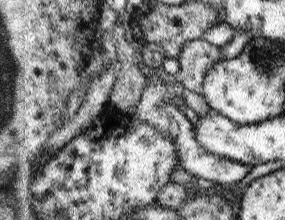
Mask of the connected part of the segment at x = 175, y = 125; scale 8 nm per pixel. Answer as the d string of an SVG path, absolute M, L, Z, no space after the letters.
M146 88L141 103L138 105L137 119L142 122L148 122L152 126L158 126L162 130L164 136L169 136L177 144L180 151L181 162L183 168L192 172L196 177L212 180L223 185L237 184L240 180L244 180L252 170L253 166L244 164L237 160L229 159L219 154L210 152L196 136L194 124L190 122L186 113L182 109L178 109L177 105L167 105L160 103L161 94L153 88Z

